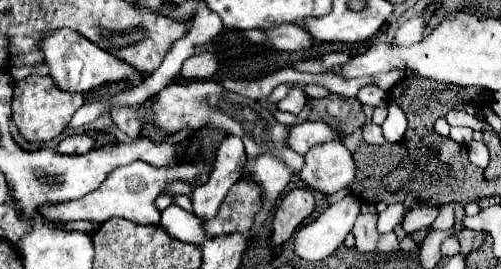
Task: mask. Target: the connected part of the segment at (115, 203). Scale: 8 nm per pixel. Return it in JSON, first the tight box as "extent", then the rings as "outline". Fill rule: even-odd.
{"extent":[41,162,199,224],"outline":[[[133,162],[121,168],[115,168],[109,172],[109,176],[103,180],[103,184],[87,194],[81,200],[75,202],[63,202],[55,206],[41,206],[41,212],[57,222],[73,222],[73,220],[93,220],[97,224],[107,222],[113,216],[131,220],[135,224],[157,224],[159,210],[153,206],[155,198],[161,194],[163,186],[169,182],[196,182],[199,176],[199,168],[195,164],[181,163],[175,168],[153,168],[147,162]]]}

